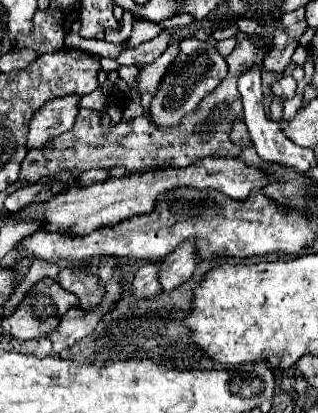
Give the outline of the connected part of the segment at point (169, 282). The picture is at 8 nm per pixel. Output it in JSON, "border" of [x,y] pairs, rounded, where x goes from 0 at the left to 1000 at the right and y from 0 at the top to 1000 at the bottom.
{"border":[[[572,584],[516,632],[503,646],[503,685],[509,705],[535,705],[560,690],[572,690],[616,651],[623,613],[616,613],[616,584]]]}

